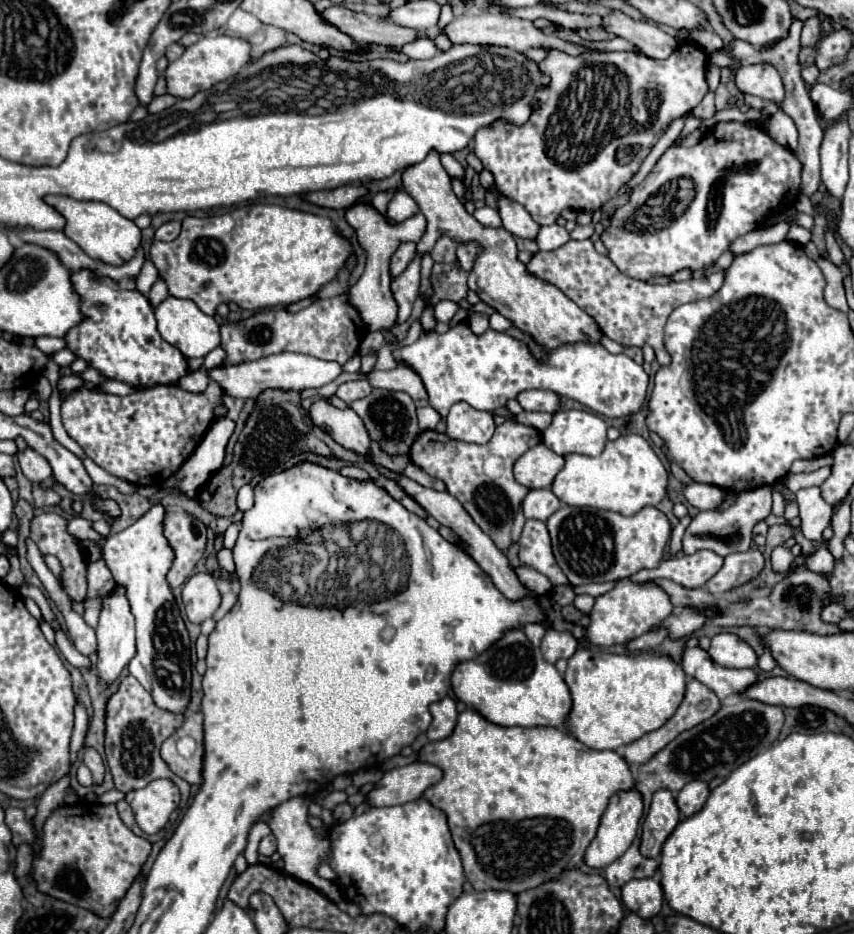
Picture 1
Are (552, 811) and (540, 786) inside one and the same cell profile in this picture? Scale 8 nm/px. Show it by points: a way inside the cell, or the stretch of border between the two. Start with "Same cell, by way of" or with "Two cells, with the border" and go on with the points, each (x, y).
Same cell, by way of (532, 795)

